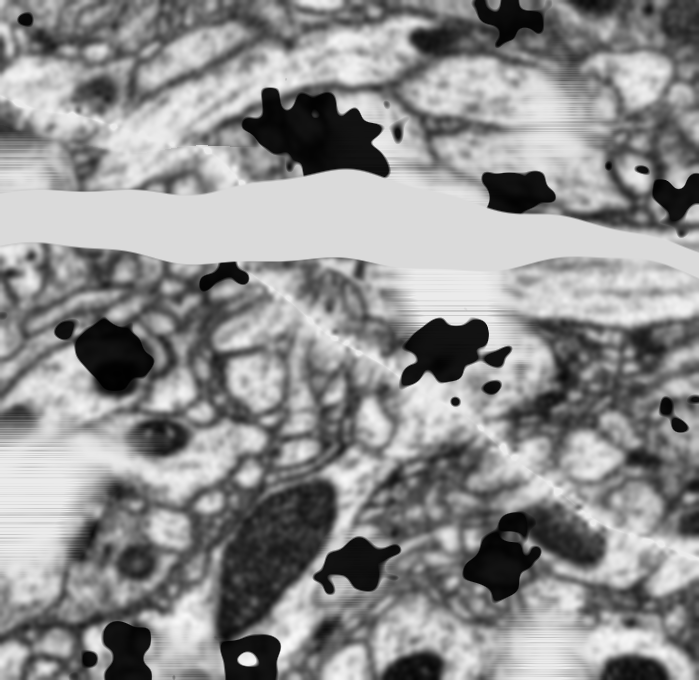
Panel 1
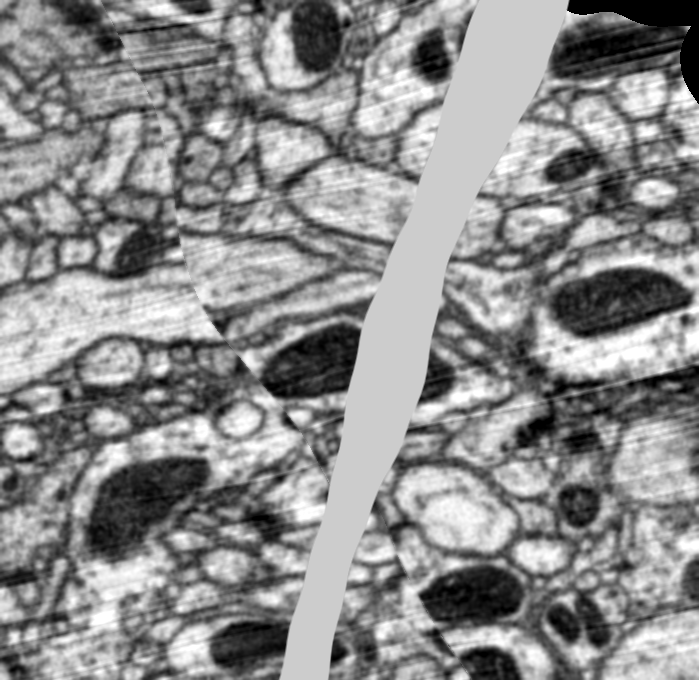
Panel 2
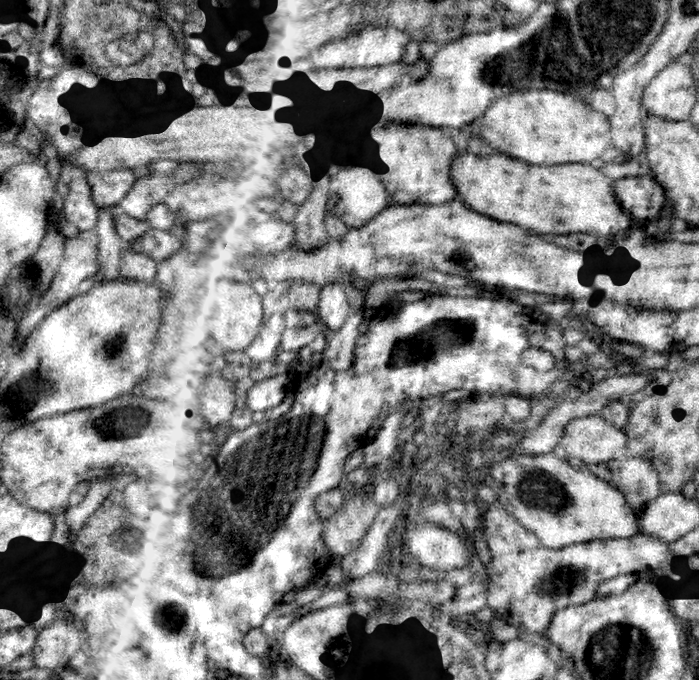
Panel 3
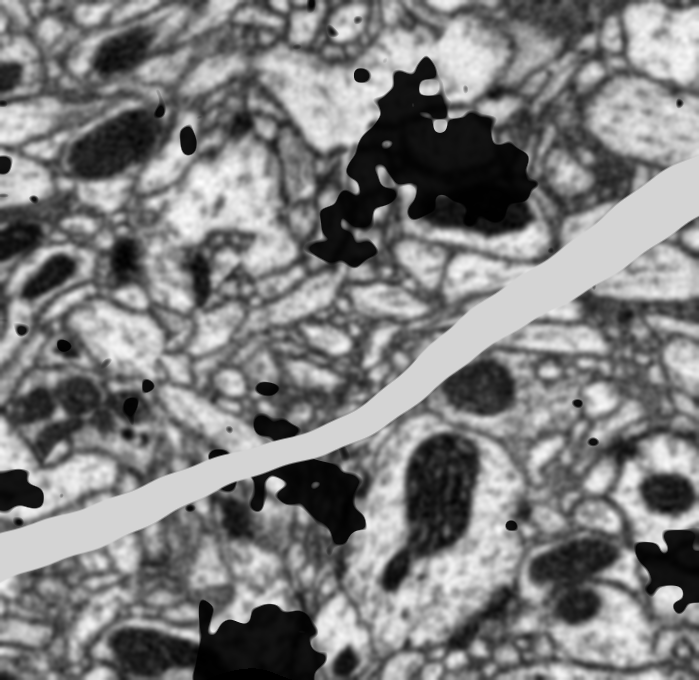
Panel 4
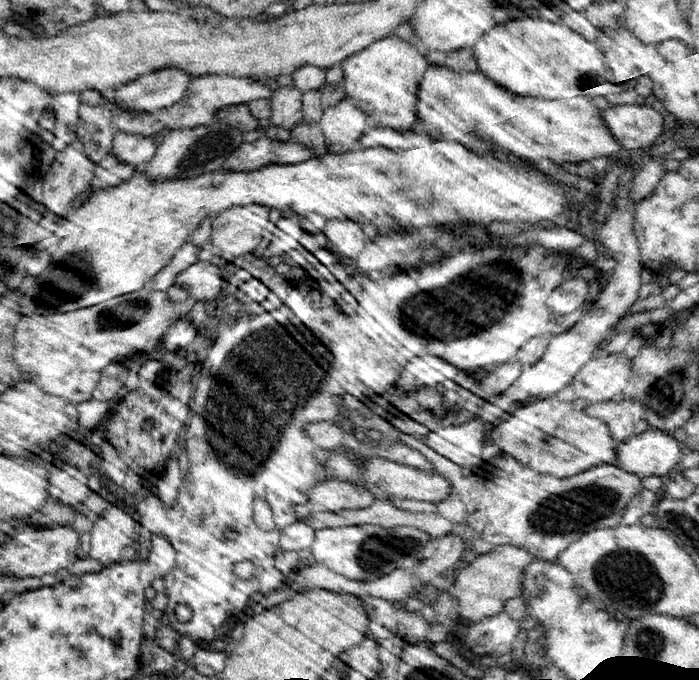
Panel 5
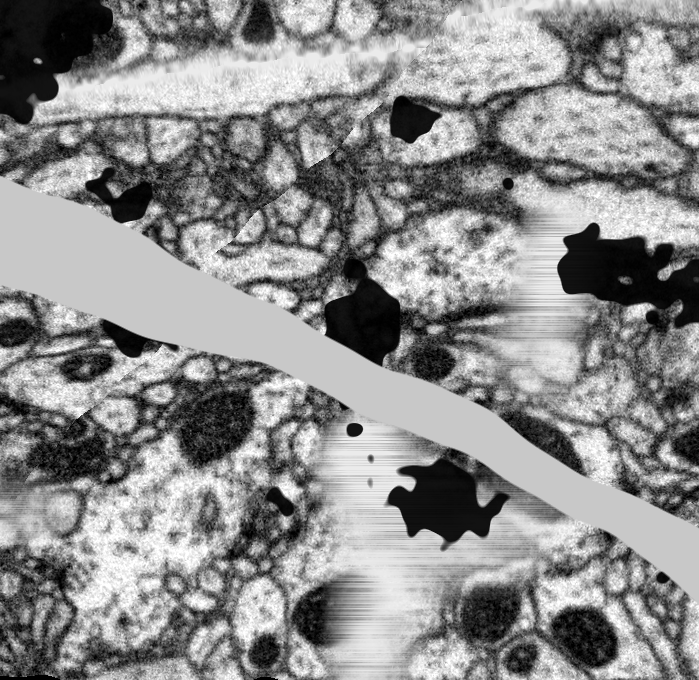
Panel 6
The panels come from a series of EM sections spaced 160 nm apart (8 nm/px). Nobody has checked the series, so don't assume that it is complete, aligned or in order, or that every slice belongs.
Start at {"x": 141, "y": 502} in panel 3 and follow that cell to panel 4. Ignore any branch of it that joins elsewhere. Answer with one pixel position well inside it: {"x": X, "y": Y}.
{"x": 194, "y": 412}

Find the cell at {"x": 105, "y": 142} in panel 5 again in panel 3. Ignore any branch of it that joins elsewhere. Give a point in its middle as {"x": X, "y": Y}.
{"x": 110, "y": 244}

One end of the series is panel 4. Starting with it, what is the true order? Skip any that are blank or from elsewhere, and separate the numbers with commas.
4, 6, 1, 3, 5, 2

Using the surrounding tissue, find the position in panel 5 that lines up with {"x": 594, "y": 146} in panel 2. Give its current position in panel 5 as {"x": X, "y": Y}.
{"x": 619, "y": 57}

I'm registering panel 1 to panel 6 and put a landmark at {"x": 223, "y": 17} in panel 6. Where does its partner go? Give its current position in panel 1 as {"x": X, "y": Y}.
{"x": 230, "y": 15}

